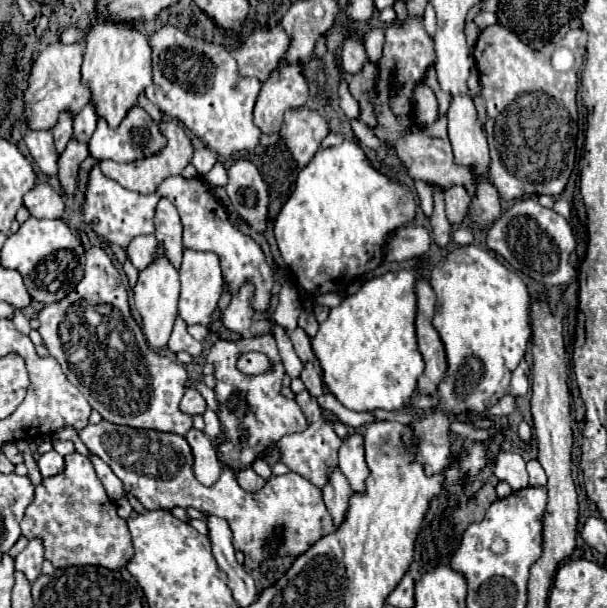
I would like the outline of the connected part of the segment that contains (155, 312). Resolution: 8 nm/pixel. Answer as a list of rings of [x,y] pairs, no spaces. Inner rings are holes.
[[[159,247],[159,259],[139,273],[139,281],[133,289],[133,301],[143,321],[143,333],[153,351],[161,351],[167,347],[167,341],[173,331],[173,323],[177,317],[177,301],[179,301],[179,273],[165,259],[163,249]]]

